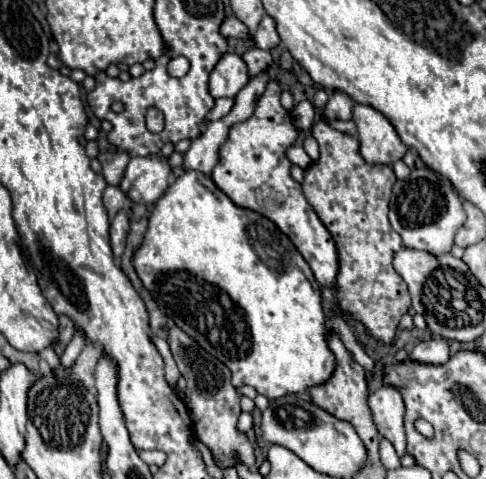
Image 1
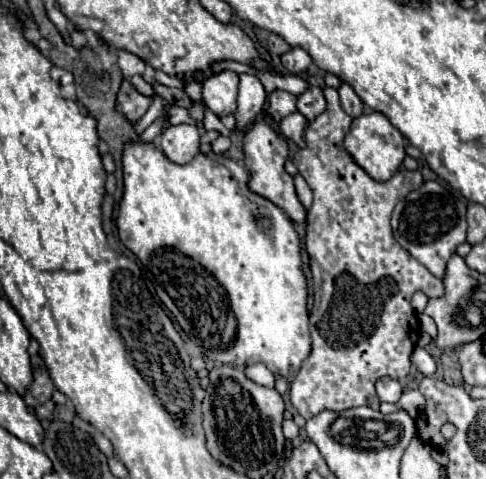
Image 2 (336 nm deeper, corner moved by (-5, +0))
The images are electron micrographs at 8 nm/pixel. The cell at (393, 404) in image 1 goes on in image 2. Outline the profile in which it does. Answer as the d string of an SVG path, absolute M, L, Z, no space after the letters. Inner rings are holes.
M383 378L383 380L377 382L377 396L379 396L379 400L395 404L401 398L401 394L403 394L403 388L401 388L401 384L397 380Z

